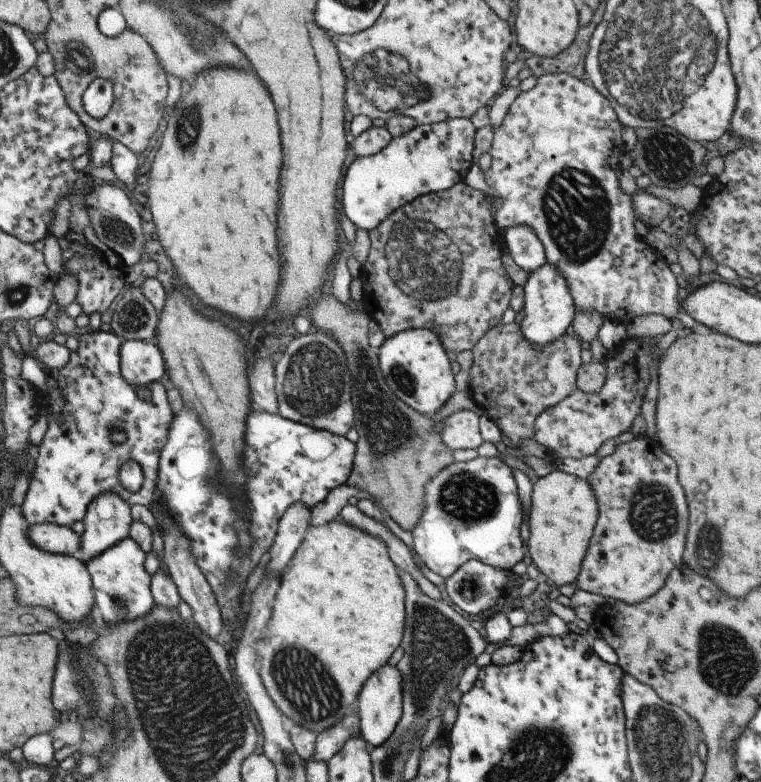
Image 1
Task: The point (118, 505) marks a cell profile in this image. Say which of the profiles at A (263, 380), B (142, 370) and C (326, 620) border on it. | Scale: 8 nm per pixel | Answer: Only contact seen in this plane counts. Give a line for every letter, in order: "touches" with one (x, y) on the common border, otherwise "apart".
A: apart
B: apart
C: apart

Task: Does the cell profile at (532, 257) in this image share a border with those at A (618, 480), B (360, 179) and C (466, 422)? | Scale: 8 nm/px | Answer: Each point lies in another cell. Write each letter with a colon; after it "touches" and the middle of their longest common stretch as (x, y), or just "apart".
A: apart
B: apart
C: apart

